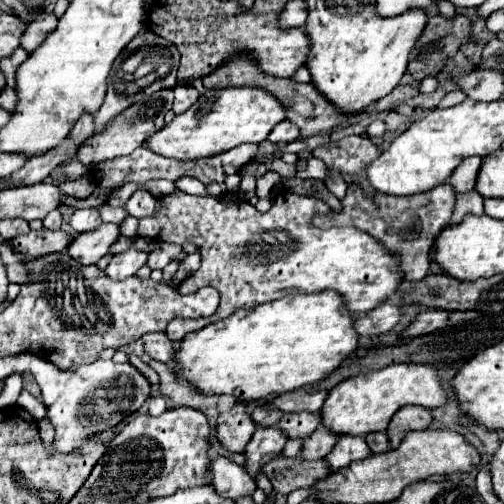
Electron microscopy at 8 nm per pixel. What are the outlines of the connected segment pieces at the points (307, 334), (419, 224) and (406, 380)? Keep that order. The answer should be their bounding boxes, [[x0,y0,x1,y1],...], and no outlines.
[[176,293,360,403],[314,183,456,281],[322,363,448,435]]

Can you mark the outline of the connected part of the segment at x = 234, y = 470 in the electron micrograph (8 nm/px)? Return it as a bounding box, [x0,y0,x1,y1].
[210,457,256,499]

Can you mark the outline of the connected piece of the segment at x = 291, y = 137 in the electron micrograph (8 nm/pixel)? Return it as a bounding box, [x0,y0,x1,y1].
[268,119,300,143]

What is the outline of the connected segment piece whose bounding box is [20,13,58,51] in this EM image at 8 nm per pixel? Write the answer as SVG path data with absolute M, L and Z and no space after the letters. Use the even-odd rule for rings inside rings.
M54 13L46 15L44 19L32 21L32 25L28 25L26 31L24 31L24 35L22 35L20 47L24 47L26 51L38 49L38 47L44 43L44 39L56 29L56 25L58 25L58 19L56 19Z

